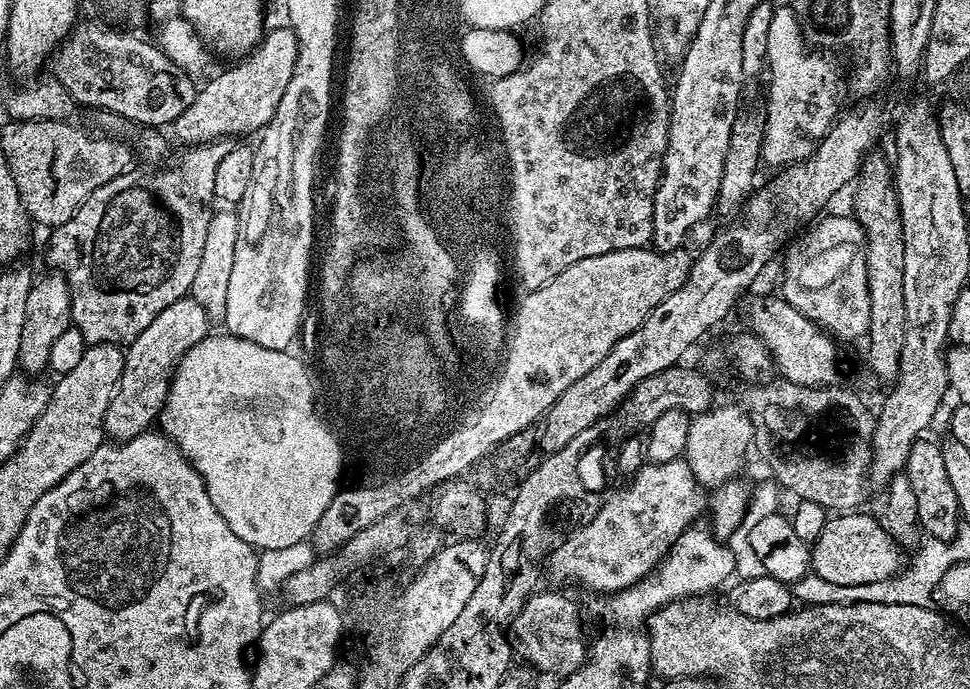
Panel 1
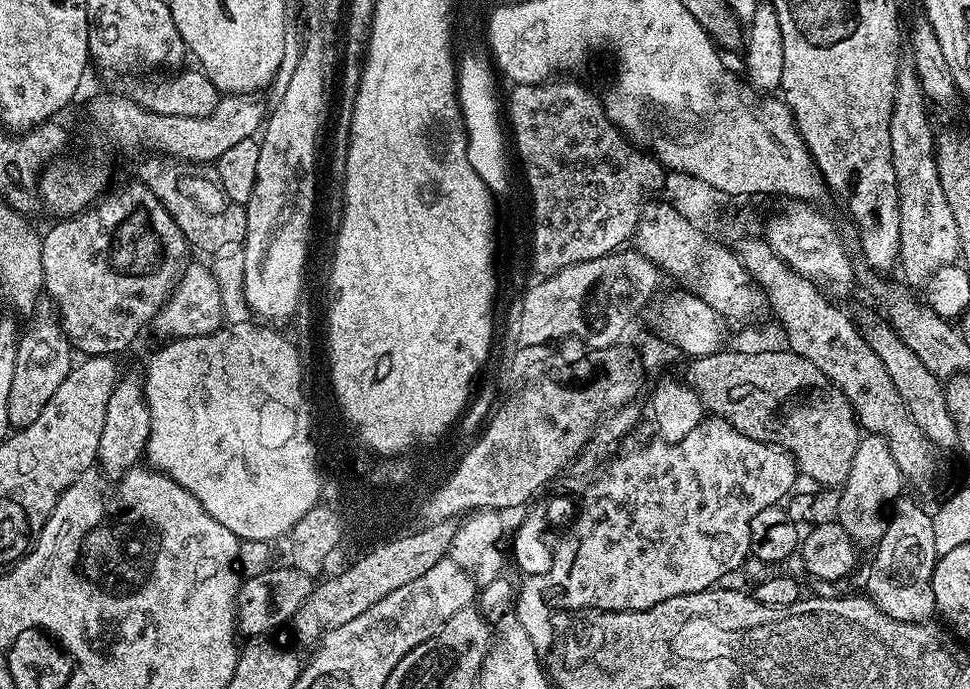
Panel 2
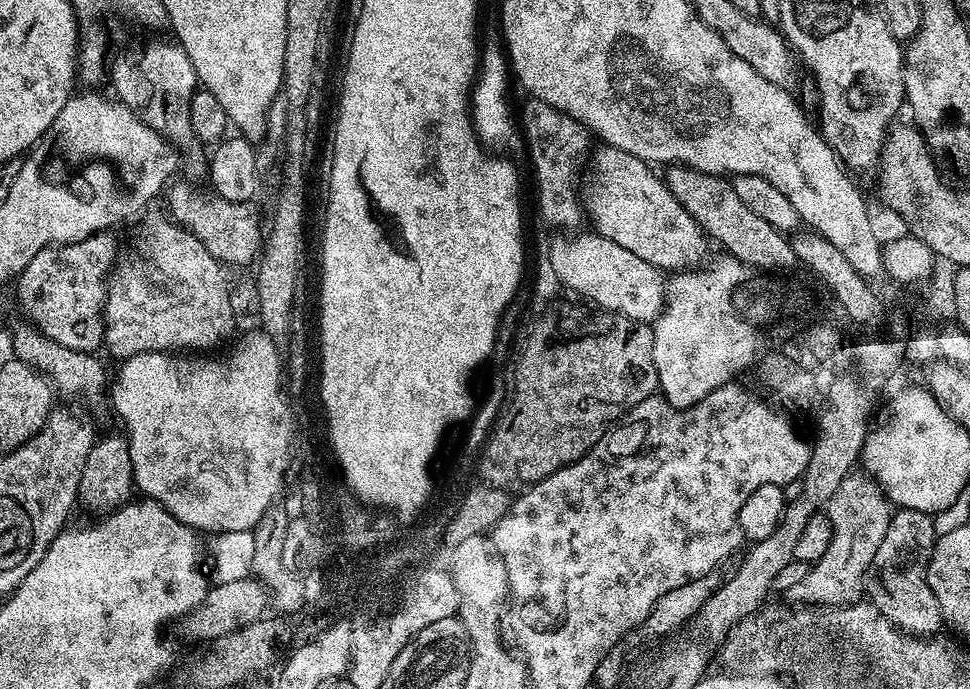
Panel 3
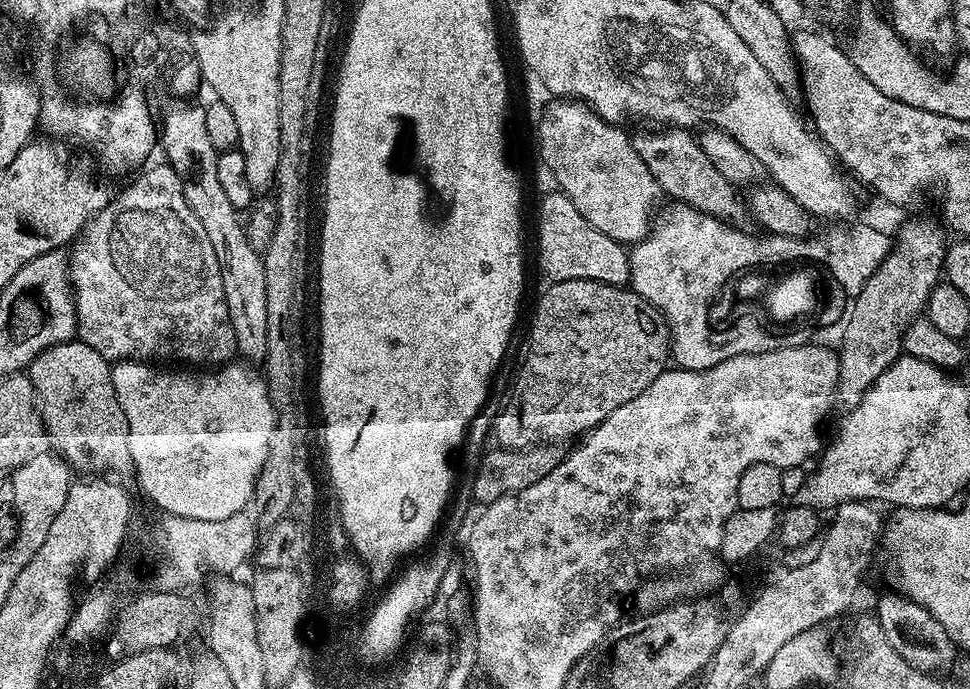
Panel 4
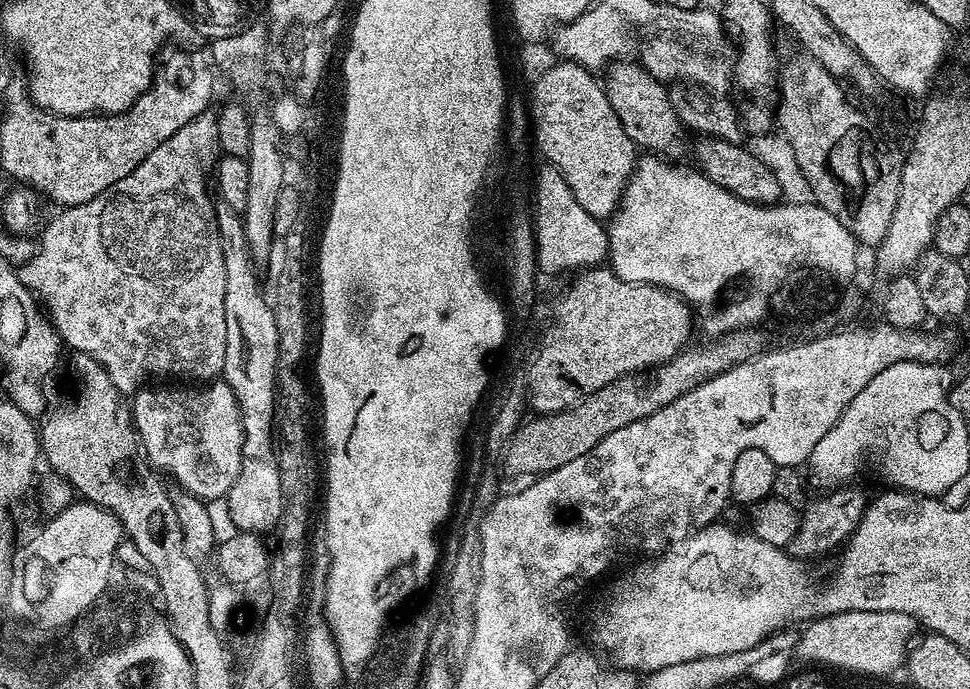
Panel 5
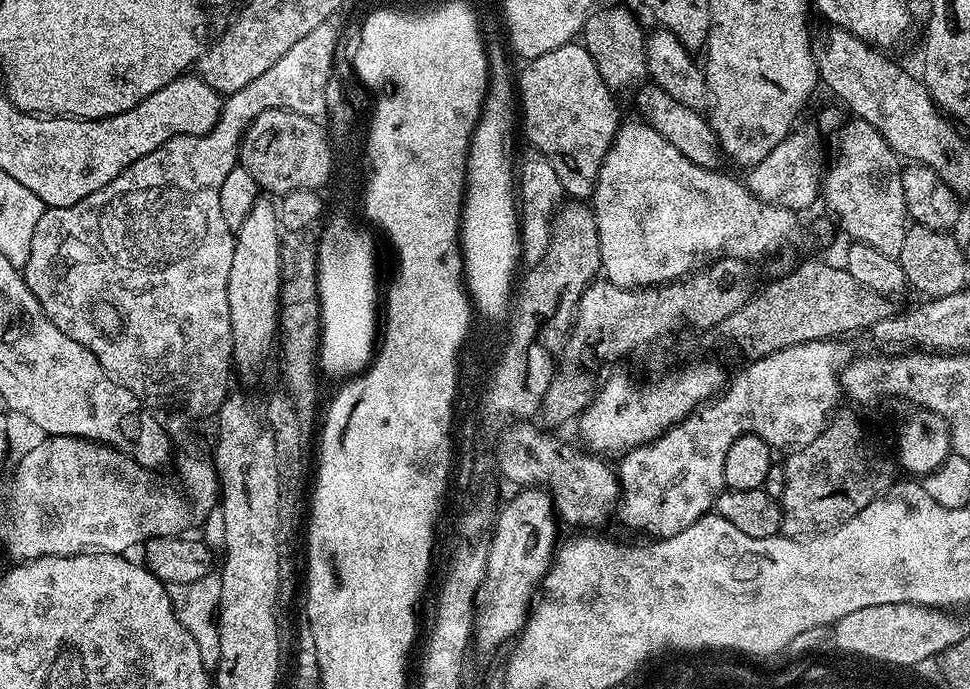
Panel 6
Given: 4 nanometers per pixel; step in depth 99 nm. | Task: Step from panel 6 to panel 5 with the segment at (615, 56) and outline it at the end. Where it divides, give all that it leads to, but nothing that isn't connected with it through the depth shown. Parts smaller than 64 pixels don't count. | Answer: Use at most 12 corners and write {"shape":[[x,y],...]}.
{"shape":[[638,62],[613,63],[610,106],[637,149],[680,158],[669,89]]}

